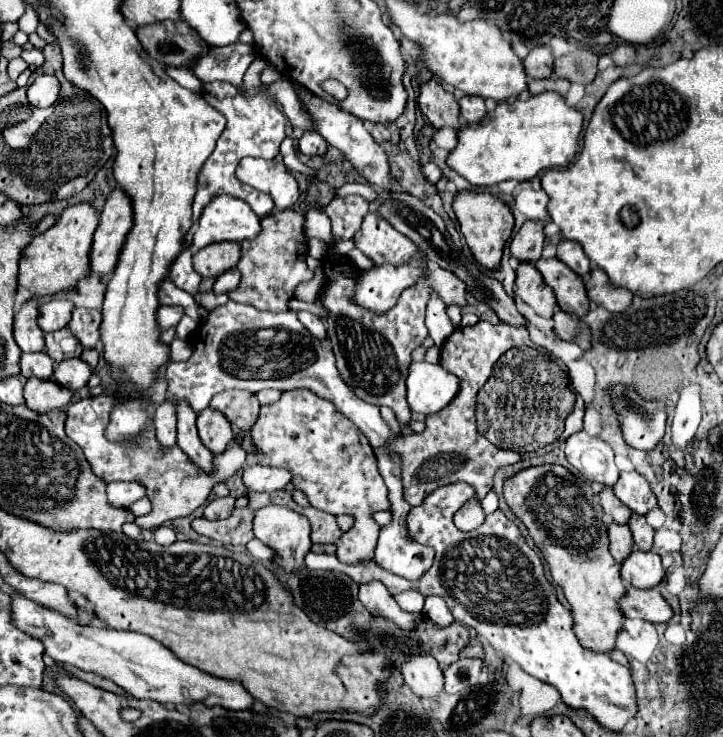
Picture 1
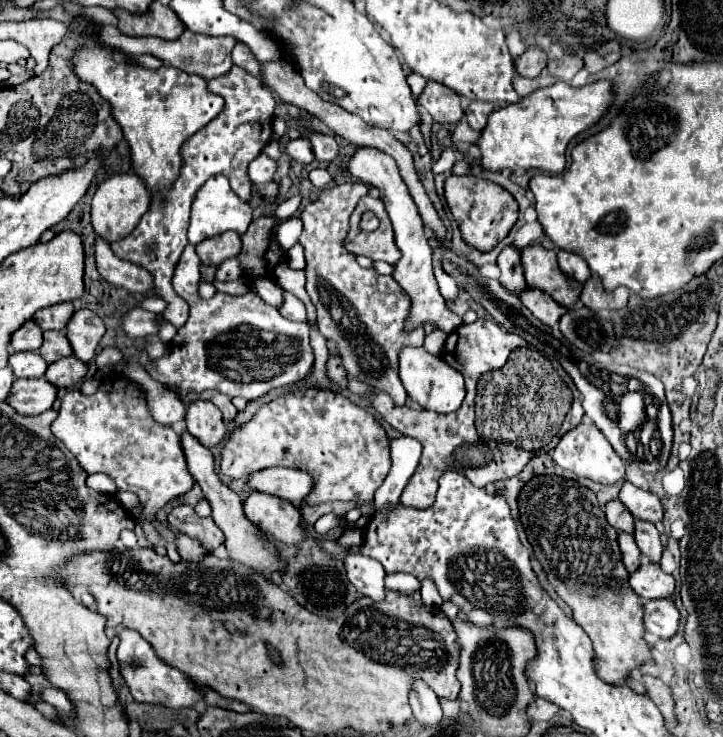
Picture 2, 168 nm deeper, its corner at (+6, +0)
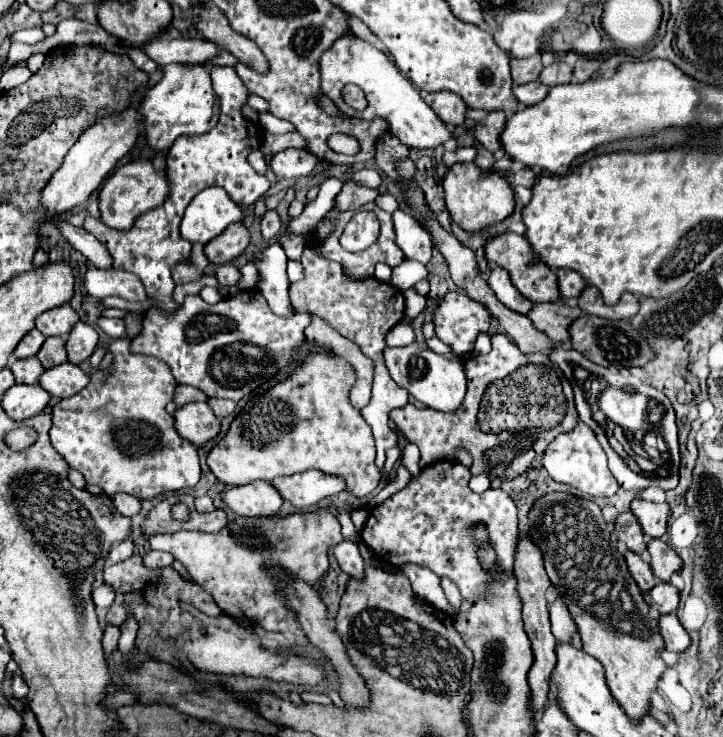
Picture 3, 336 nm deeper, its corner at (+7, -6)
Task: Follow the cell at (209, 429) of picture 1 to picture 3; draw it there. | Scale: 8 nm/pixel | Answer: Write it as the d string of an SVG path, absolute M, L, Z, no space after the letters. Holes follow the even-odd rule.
M188 403L174 413L176 431L192 445L202 447L220 433L220 419L208 403Z

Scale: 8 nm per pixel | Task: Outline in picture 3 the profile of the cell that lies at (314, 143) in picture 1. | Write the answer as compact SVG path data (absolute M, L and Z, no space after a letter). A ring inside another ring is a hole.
M286 149L272 157L270 167L276 177L306 177L318 165L318 157L306 149Z

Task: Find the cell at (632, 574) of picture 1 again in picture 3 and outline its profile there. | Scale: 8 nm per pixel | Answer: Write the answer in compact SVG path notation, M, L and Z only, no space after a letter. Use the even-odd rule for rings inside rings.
M658 583L654 585L650 591L646 591L644 595L644 601L652 607L652 609L658 609L660 615L664 613L674 613L676 607L678 607L678 589L672 585L672 583Z

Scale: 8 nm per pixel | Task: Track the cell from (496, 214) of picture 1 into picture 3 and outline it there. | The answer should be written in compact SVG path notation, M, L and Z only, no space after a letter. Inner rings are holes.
M460 163L450 167L442 181L442 187L452 221L468 233L488 229L490 225L496 225L514 213L514 191L510 189L508 181L496 173L478 169L474 163Z

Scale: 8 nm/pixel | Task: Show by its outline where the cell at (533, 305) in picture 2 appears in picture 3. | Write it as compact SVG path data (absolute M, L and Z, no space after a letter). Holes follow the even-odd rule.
M556 301L556 303L534 303L532 311L528 313L528 319L536 329L546 333L554 343L558 341L568 341L568 325L580 315L578 305L570 305L566 301Z

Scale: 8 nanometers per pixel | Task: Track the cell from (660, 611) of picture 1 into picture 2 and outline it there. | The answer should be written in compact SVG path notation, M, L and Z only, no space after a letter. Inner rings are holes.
M657 599L645 605L645 629L661 639L671 639L679 629L679 611L673 599Z

